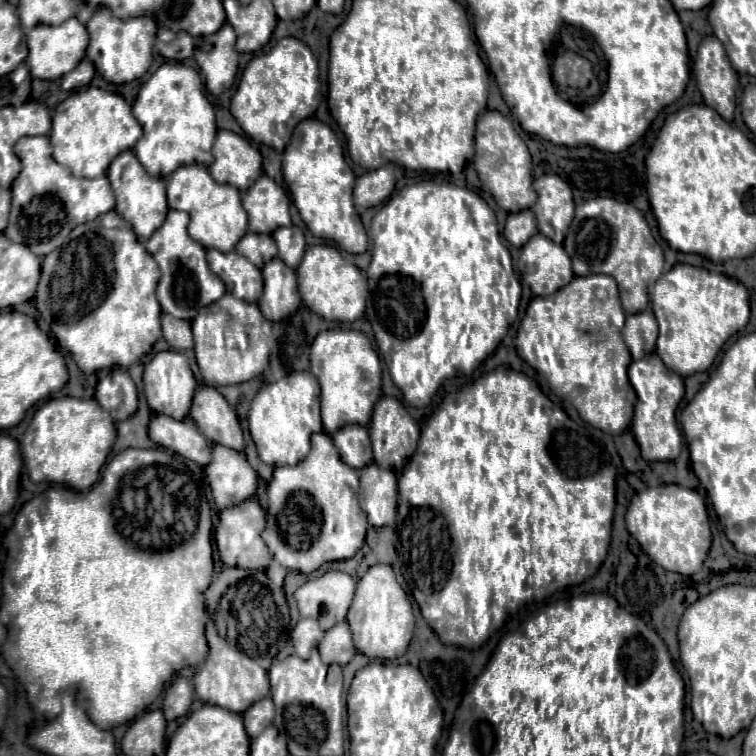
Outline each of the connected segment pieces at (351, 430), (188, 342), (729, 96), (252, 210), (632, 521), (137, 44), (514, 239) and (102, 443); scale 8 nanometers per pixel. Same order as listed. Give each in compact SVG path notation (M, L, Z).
M346 424L332 434L340 458L352 468L364 468L372 462L372 448L368 428L360 424Z
M162 314L162 336L172 348L192 348L192 330L188 320L174 320L170 314Z
M708 36L700 42L694 58L694 76L704 104L714 108L724 120L732 120L738 74L734 72L726 50L716 36Z
M262 174L244 194L242 206L248 212L248 230L272 234L276 228L290 226L290 200L282 186Z
M662 484L644 488L630 500L626 510L626 526L632 538L640 542L644 552L662 568L690 576L702 568L710 550L710 526L704 498L690 488L678 484Z
M98 8L92 18L86 22L86 30L90 34L90 44L86 48L86 58L90 58L96 70L102 74L106 82L112 84L126 84L132 80L142 78L152 62L152 46L156 40L158 26L154 18L136 16L128 20L114 18L108 8Z
M522 210L522 212L516 212L516 214L510 214L506 220L506 226L504 226L504 238L514 244L516 248L524 246L530 236L534 236L538 230L536 230L536 218L532 214L532 210Z
M60 396L48 400L34 412L34 418L20 440L26 470L34 482L58 482L74 490L88 490L100 476L108 452L116 440L116 424L94 398L82 400Z

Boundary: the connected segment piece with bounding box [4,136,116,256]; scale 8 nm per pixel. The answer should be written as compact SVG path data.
M24 136L14 144L14 152L22 162L22 170L18 174L18 178L12 184L12 212L10 212L10 220L8 226L4 230L4 236L8 240L14 240L18 244L26 244L34 254L38 256L46 256L50 254L54 248L60 248L66 240L66 236L80 224L86 224L90 220L94 220L96 216L110 212L116 204L114 200L114 192L110 188L110 182L107 177L107 170L104 176L98 176L94 180L88 178L78 178L72 174L70 168L58 164L52 158L52 150L50 150L50 142L48 136Z

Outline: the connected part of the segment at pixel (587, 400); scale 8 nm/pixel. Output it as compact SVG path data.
M590 274L590 276L576 276L566 288L560 288L554 296L548 298L534 298L524 318L515 326L516 352L522 360L526 360L542 378L548 380L550 390L570 402L582 420L592 424L594 428L606 432L606 434L620 434L630 426L634 404L636 404L636 392L632 384L628 382L626 370L632 362L630 350L626 348L622 340L624 330L624 310L620 306L618 288L612 276L606 274Z

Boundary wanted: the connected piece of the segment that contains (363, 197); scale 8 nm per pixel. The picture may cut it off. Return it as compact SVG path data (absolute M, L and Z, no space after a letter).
M392 164L370 170L356 180L354 206L358 210L380 206L390 198L392 190L394 190L394 166Z

